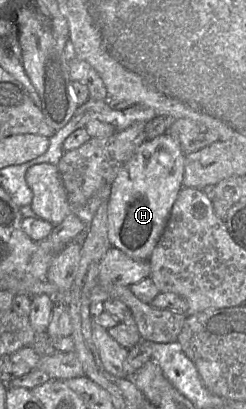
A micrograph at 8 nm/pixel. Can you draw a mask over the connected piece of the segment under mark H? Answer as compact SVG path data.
M168 133L145 140L112 183L107 229L112 247L136 260L149 260L183 188L185 153Z

